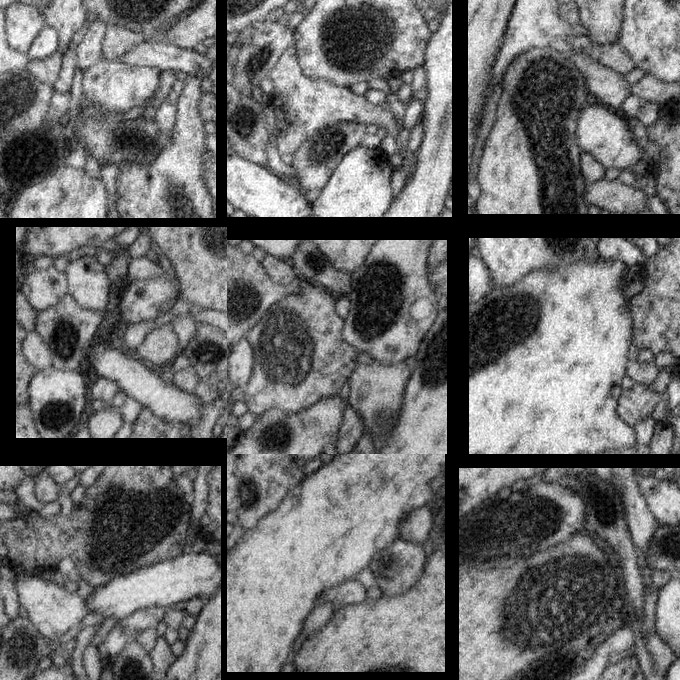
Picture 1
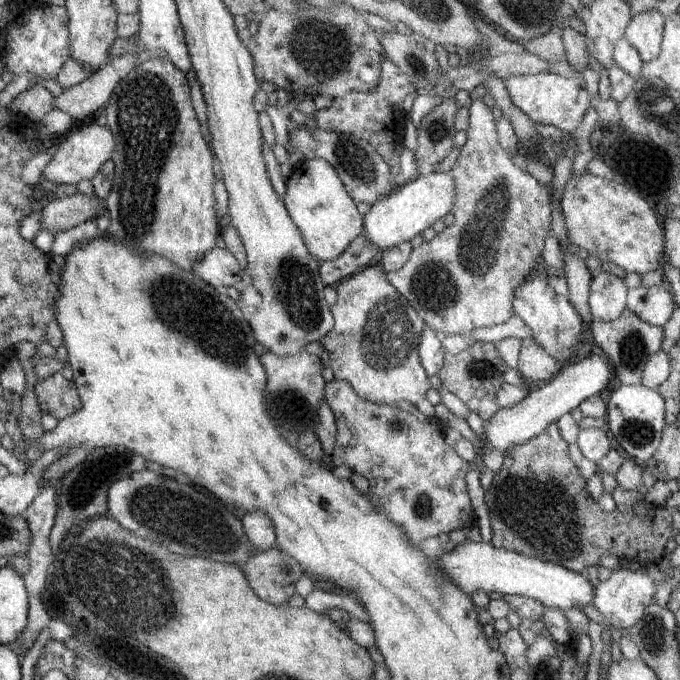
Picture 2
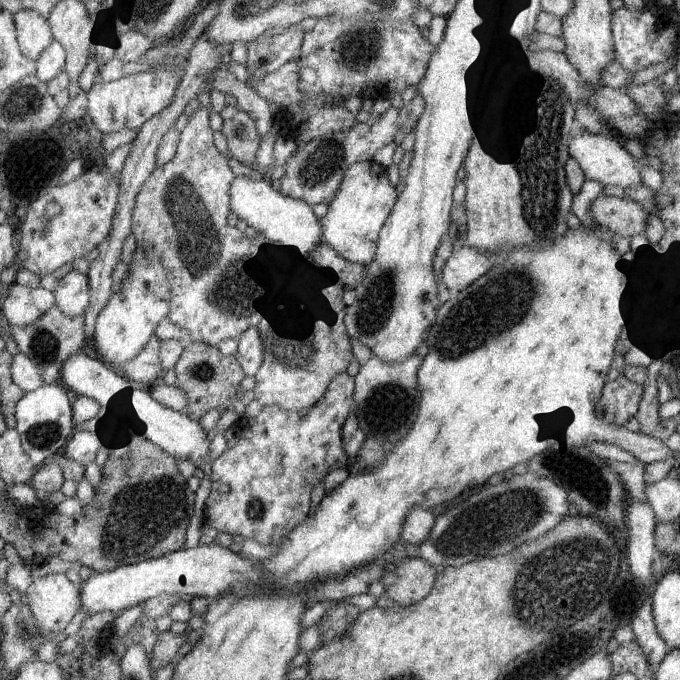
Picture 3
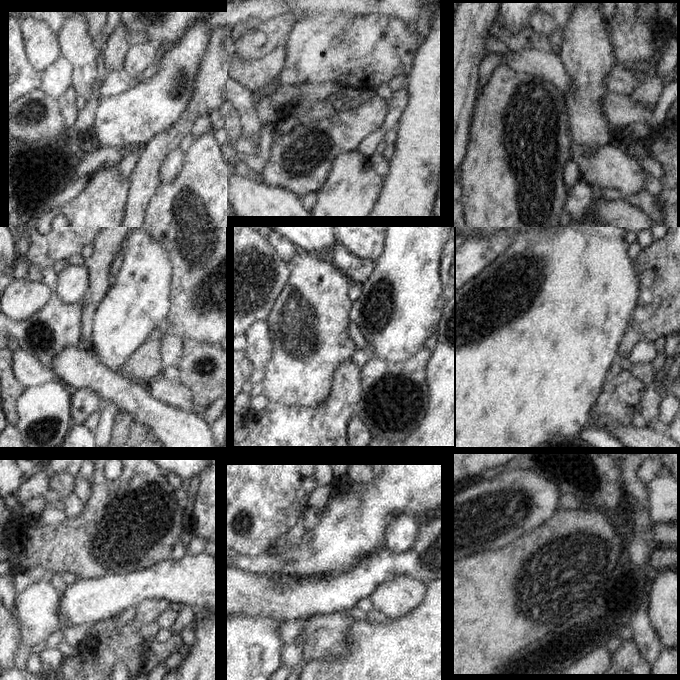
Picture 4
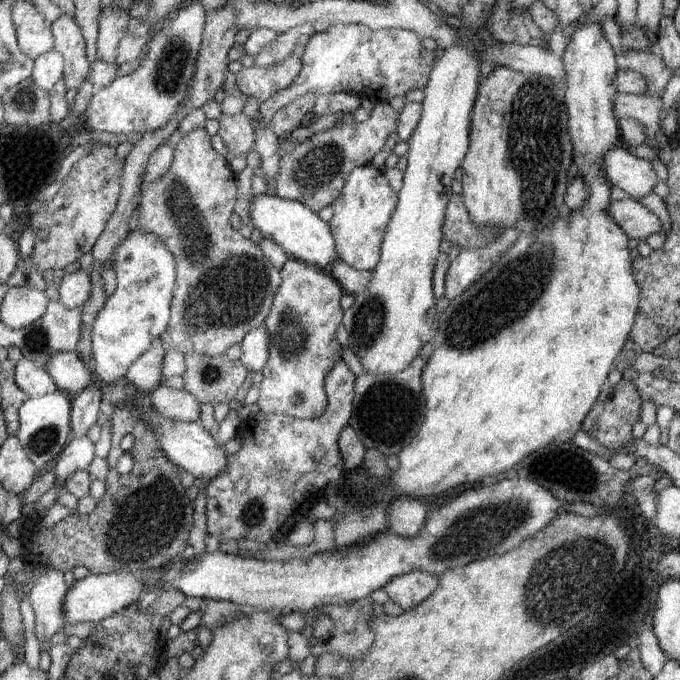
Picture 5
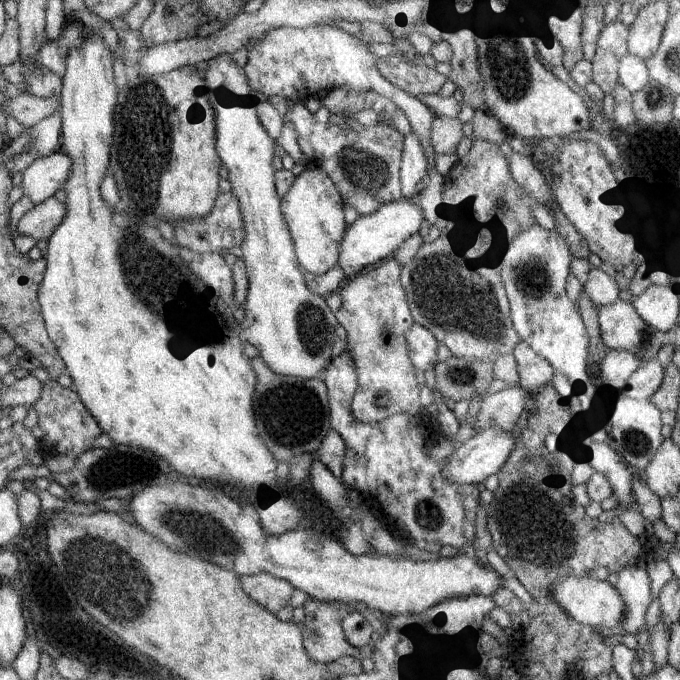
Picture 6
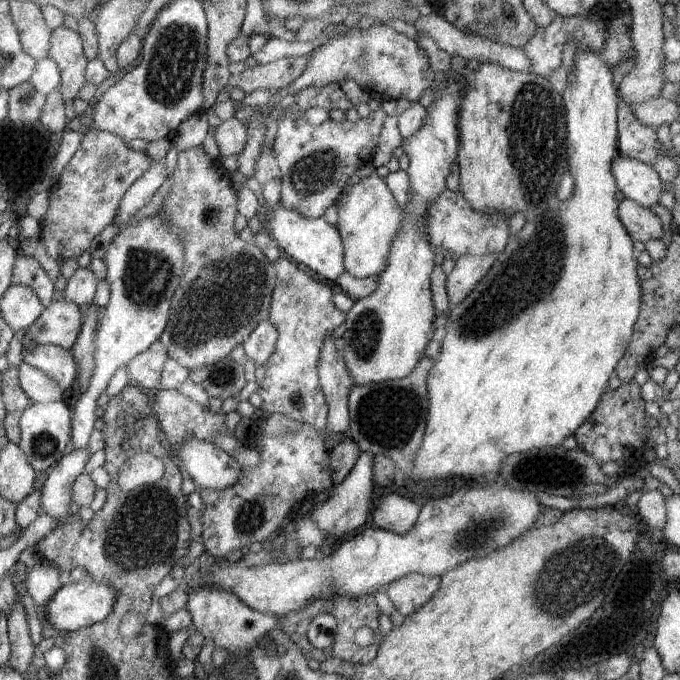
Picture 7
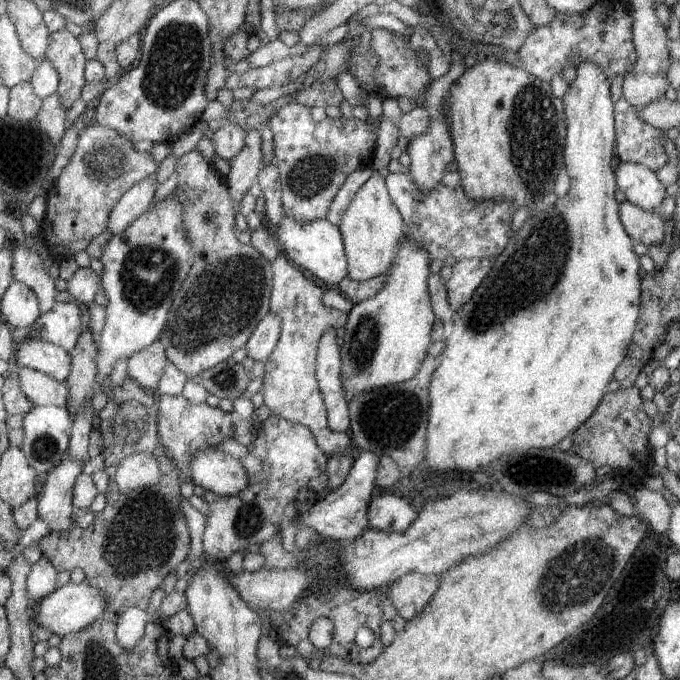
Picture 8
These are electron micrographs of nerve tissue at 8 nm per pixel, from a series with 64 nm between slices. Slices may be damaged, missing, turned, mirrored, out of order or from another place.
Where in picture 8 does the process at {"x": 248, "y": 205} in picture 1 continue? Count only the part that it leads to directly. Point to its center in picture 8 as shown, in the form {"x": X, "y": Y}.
{"x": 318, "y": 247}

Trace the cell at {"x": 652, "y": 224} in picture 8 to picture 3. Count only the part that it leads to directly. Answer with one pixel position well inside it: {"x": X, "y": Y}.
{"x": 623, "y": 217}

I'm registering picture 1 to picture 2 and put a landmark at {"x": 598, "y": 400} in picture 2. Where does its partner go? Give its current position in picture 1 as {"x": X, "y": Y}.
{"x": 97, "y": 385}

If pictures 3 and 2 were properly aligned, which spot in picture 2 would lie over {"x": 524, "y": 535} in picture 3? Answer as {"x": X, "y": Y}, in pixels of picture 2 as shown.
{"x": 155, "y": 535}

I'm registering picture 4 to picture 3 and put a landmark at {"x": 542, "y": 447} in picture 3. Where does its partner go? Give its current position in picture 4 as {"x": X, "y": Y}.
{"x": 545, "y": 440}

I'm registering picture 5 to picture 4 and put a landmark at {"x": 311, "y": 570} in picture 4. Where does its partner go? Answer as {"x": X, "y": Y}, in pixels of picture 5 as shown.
{"x": 323, "y": 559}

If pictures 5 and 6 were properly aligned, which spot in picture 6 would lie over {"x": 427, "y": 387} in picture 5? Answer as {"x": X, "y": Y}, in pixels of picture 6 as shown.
{"x": 252, "y": 387}

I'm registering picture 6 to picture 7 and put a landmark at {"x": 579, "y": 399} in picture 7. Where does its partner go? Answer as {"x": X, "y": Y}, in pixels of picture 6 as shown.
{"x": 100, "y": 399}

